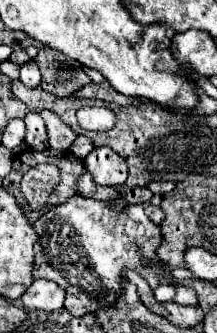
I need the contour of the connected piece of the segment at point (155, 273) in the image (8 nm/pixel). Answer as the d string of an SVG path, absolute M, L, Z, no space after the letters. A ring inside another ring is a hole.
M76 195L64 205L46 211L34 223L34 231L38 235L34 245L34 277L56 281L66 291L64 309L76 317L84 317L104 305L116 303L124 283L122 269L138 271L152 289L174 283L174 277L168 271L142 265L142 259L148 259L154 265L162 263L156 253L162 241L160 227L146 217L142 205L126 205L124 211L116 211L110 209L108 201L94 201Z

